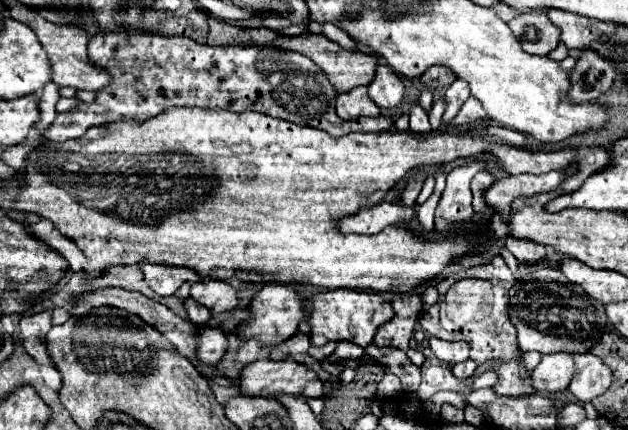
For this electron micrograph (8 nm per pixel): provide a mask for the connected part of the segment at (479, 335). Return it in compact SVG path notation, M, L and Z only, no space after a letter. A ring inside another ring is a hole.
M495 257L487 265L471 267L439 281L439 303L427 307L419 317L419 325L423 327L423 331L427 331L427 335L447 341L467 341L471 347L471 359L477 363L477 367L493 361L491 369L499 377L499 381L493 385L493 391L503 397L521 397L535 393L529 381L529 369L521 365L517 333L509 321L509 289L513 287L513 281L515 279L503 257Z

